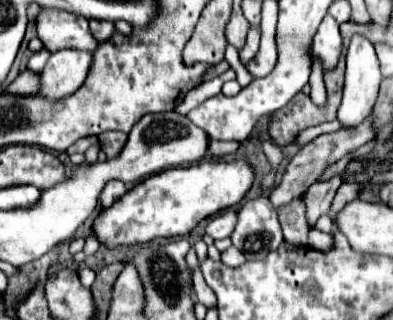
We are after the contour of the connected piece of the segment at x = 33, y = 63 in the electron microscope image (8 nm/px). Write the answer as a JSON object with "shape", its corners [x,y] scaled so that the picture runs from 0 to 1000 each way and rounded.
{"shape":[[[107,153],[107,159],[87,166],[87,172],[71,184],[66,216],[71,216],[71,222],[81,222],[81,228],[102,228],[102,222],[112,216],[112,203],[117,203],[117,184],[122,184],[122,178],[127,178],[127,166],[122,166],[117,153]]]}

